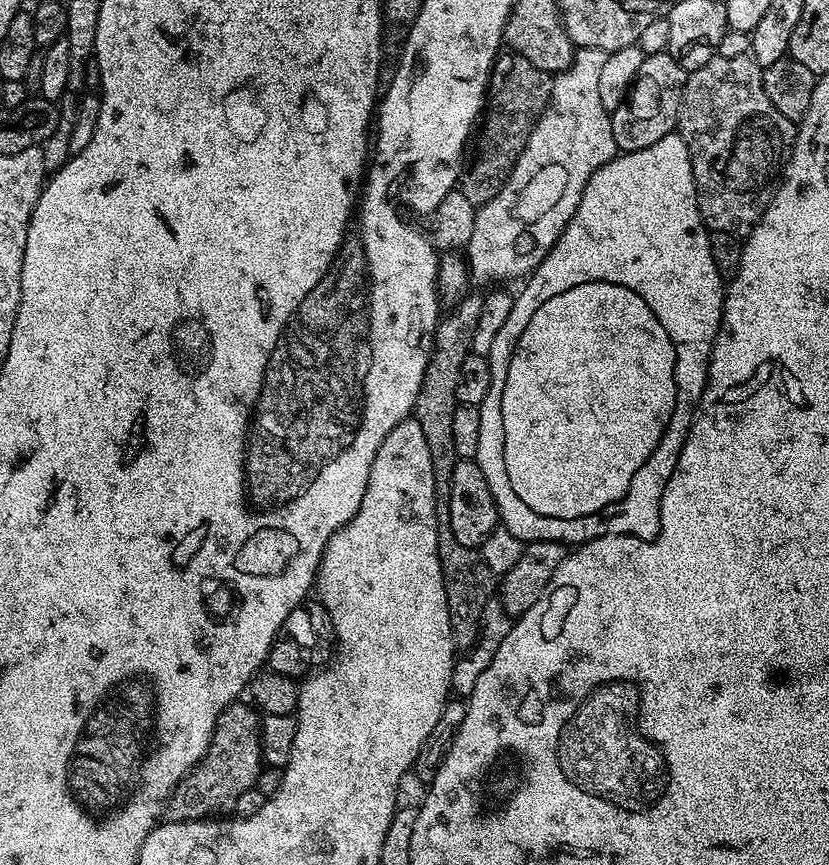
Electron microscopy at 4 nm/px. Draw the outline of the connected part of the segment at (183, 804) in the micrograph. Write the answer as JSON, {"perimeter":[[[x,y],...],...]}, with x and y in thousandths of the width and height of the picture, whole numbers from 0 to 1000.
{"perimeter":[[[286,812],[268,821],[248,872],[230,892],[223,895],[220,904],[215,904],[203,924],[200,943],[204,949],[251,948],[274,940],[270,939],[274,934],[275,938],[283,935],[287,921],[309,910],[316,887],[314,834],[310,820],[299,812]]]}

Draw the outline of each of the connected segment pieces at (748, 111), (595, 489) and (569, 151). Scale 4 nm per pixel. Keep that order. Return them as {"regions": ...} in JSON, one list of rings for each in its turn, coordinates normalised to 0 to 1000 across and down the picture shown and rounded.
{"regions":[[[[865,62],[852,76],[830,84],[830,94],[825,96],[823,118],[820,119],[820,138],[818,140],[818,151],[823,161],[828,164],[830,177],[832,178],[832,192],[837,201],[840,212],[840,228],[844,246],[849,253],[849,259],[859,268],[879,268],[887,273],[896,274],[907,267],[907,262],[919,252],[924,238],[936,223],[938,214],[942,212],[946,197],[951,193],[951,182],[955,179],[955,165],[960,163],[961,145],[934,127],[934,118],[924,113],[924,104],[919,99],[919,80],[906,64],[891,65],[890,67],[871,67]]],[[[707,326],[702,331],[692,331],[692,335],[683,335],[672,340],[649,358],[644,358],[644,368],[634,372],[634,382],[630,382],[630,391],[625,391],[625,400],[615,414],[615,423],[610,428],[610,446],[606,451],[606,497],[608,498],[608,533],[613,562],[625,570],[625,576],[639,585],[649,594],[659,594],[659,599],[702,599],[707,594],[725,592],[736,580],[745,580],[762,564],[765,548],[774,540],[774,534],[789,525],[794,511],[799,511],[799,502],[808,488],[808,479],[813,479],[815,464],[815,443],[813,442],[813,400],[799,382],[799,372],[789,368],[789,358],[774,349],[765,335],[755,331],[745,331],[736,326]]],[[[695,55],[688,76],[683,81],[672,83],[666,88],[666,118],[662,120],[661,126],[649,136],[639,160],[634,160],[634,169],[630,173],[627,182],[620,187],[620,192],[610,206],[606,220],[601,220],[601,224],[596,224],[596,229],[591,229],[591,234],[575,239],[574,251],[572,252],[572,271],[567,271],[567,280],[562,284],[565,318],[571,329],[593,328],[597,324],[625,323],[624,325],[626,325],[628,321],[641,317],[654,303],[654,298],[659,298],[659,294],[668,284],[668,280],[678,271],[678,266],[685,260],[688,252],[692,252],[692,243],[697,243],[697,234],[702,234],[702,224],[707,220],[707,210],[712,210],[714,200],[720,199],[726,191],[736,187],[745,179],[743,161],[738,154],[739,135],[726,123],[726,117],[721,109],[721,89],[725,86],[726,76],[730,74],[732,66],[733,61],[724,55]]]]}

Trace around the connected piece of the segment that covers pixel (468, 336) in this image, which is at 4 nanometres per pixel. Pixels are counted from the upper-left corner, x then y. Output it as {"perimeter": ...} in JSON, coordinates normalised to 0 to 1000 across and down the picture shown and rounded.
{"perimeter":[[[561,341],[560,346],[551,347],[544,353],[545,362],[537,364],[531,373],[526,377],[526,392],[521,400],[521,413],[514,423],[514,432],[509,437],[509,446],[504,451],[502,471],[499,473],[499,484],[504,492],[509,492],[509,502],[514,505],[514,516],[519,516],[519,529],[524,539],[524,594],[526,595],[526,612],[528,613],[528,645],[533,654],[536,665],[536,676],[538,677],[538,691],[540,692],[540,704],[543,705],[543,724],[545,725],[545,736],[550,743],[551,750],[563,751],[569,748],[579,731],[579,711],[581,701],[600,683],[601,666],[600,662],[586,654],[586,650],[580,645],[578,637],[572,634],[557,631],[552,622],[543,614],[543,557],[548,548],[548,539],[551,534],[551,525],[548,520],[548,501],[543,492],[548,488],[548,474],[550,473],[550,452],[552,451],[552,432],[557,428],[557,418],[569,406],[569,392],[572,382],[577,377],[577,368],[581,365],[581,354],[584,353],[584,342]]]}

